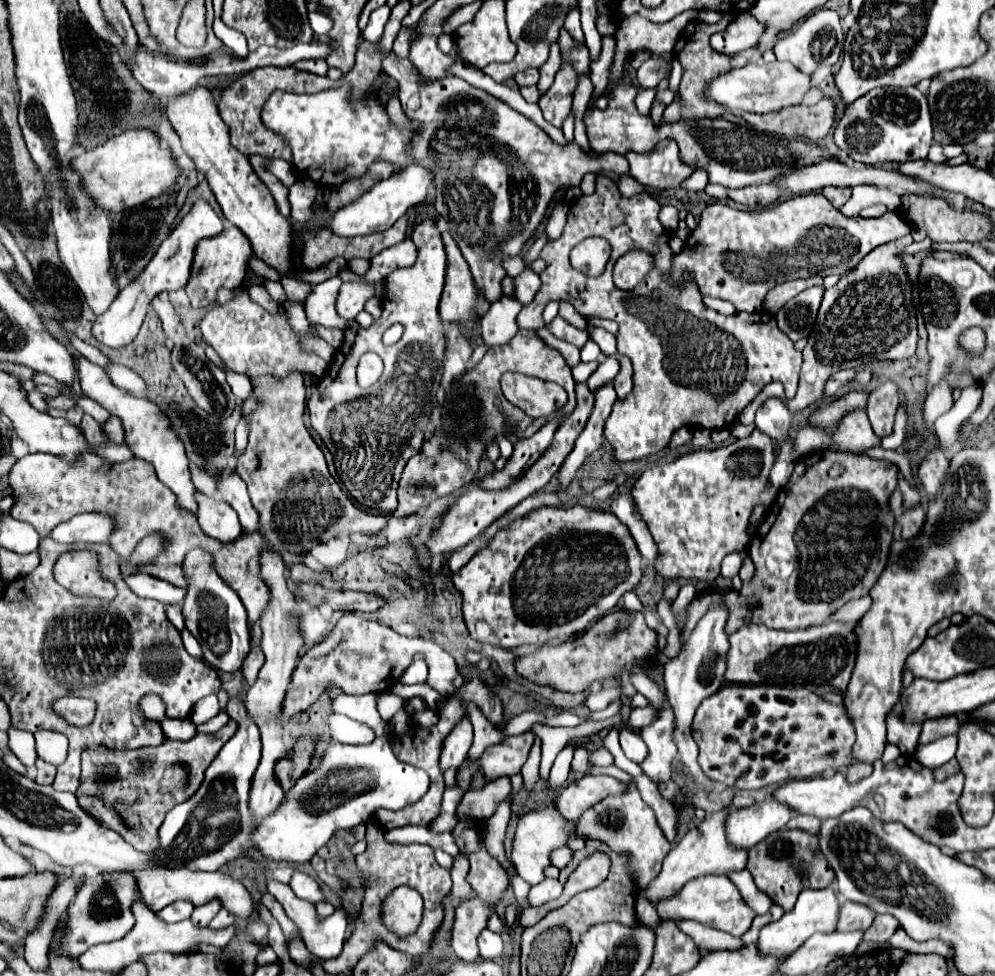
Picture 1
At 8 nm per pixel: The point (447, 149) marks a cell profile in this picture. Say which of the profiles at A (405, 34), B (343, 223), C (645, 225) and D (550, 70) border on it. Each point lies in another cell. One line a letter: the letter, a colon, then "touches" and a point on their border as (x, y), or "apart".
A: touches (397, 55)
B: touches (427, 172)
C: touches (607, 173)
D: apart

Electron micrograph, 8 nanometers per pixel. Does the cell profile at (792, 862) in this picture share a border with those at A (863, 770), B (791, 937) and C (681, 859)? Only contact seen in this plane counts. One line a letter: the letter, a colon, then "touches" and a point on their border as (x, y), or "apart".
A: apart
B: touches (804, 890)
C: touches (747, 859)

